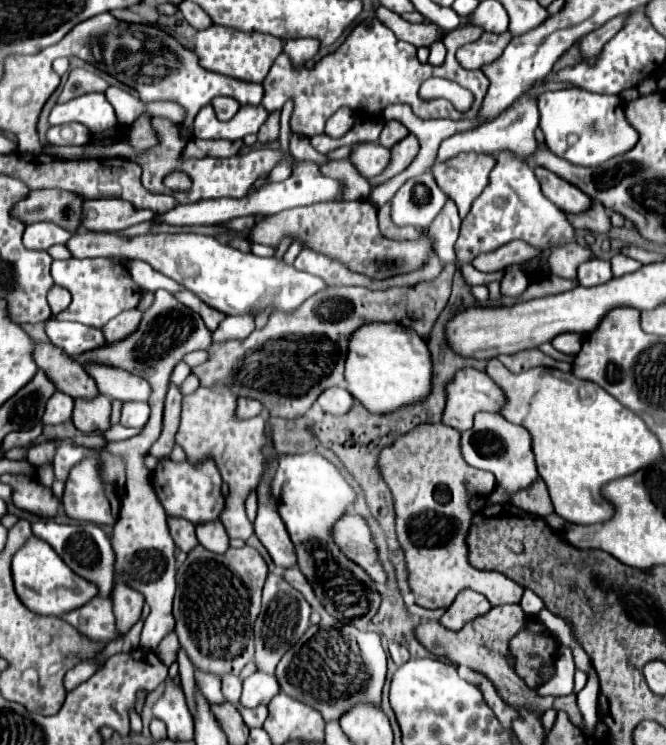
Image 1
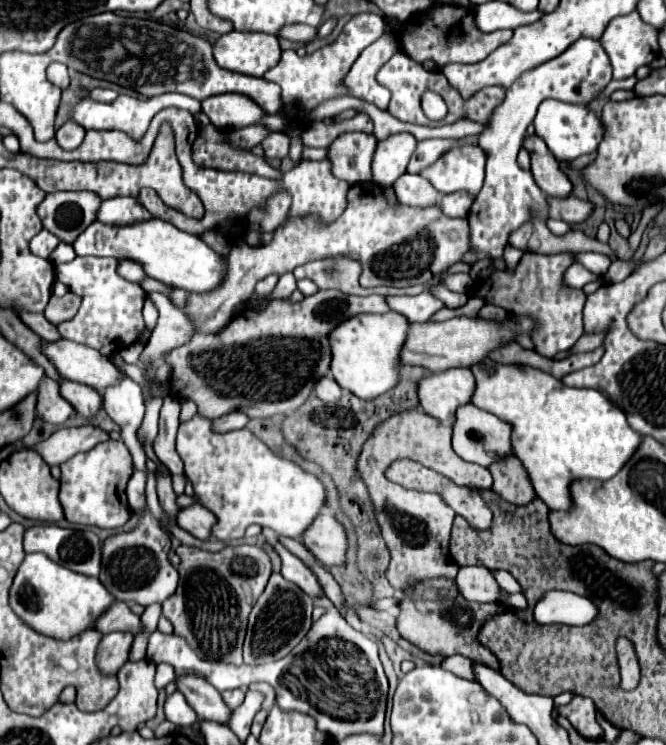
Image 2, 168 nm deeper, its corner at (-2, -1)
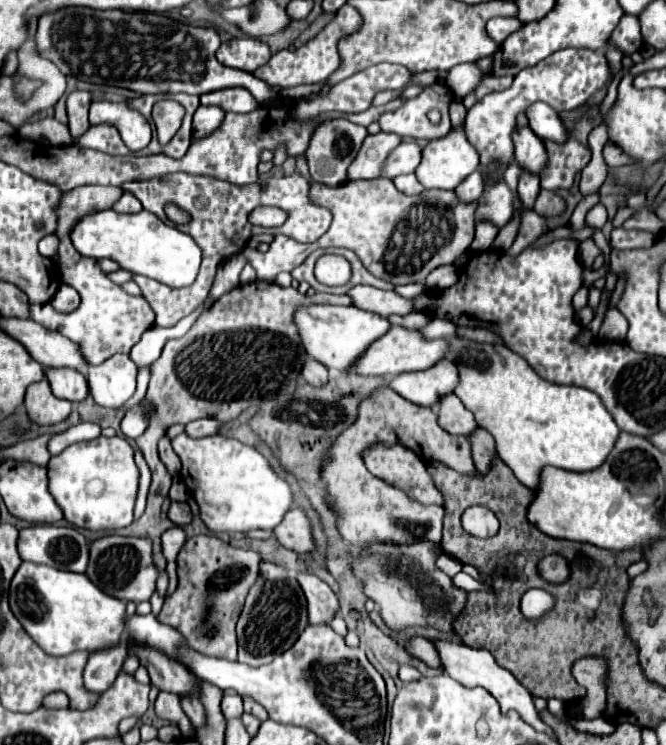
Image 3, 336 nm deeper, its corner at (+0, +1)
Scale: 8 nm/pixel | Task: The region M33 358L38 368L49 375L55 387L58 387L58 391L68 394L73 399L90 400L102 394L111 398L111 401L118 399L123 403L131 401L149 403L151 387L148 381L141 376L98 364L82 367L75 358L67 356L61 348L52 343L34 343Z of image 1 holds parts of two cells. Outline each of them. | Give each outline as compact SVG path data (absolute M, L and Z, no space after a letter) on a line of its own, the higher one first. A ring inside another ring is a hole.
M34 343L33 358L38 368L49 375L59 392L73 399L90 400L98 397L98 386L94 378L61 348L52 343Z
M98 364L85 366L85 370L97 383L99 394L111 398L111 401L118 399L123 403L131 401L149 403L151 387L141 376Z

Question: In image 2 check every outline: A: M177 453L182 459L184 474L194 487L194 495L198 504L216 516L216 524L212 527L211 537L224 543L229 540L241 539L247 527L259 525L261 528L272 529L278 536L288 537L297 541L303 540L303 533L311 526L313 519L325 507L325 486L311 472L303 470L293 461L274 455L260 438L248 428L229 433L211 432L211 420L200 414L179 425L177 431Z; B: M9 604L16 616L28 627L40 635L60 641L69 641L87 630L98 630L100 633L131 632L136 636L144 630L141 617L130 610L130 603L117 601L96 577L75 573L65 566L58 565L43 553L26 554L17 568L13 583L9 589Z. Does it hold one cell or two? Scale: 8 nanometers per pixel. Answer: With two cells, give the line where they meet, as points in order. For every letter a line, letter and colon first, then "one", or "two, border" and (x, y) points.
A: one
B: two, border (116, 601), (96, 620), (96, 629)

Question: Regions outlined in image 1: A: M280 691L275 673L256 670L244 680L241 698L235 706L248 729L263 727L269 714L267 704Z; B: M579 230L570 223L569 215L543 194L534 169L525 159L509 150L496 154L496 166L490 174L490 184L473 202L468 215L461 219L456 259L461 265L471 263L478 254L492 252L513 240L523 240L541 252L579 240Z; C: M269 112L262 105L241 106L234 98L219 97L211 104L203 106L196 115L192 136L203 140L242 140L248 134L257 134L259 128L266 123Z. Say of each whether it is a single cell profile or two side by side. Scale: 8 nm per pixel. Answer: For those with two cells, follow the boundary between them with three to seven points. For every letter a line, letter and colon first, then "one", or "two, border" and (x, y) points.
A: two, border (238, 703), (245, 707), (266, 705)
B: one
C: two, border (211, 103), (215, 115), (220, 120), (231, 118), (241, 106)

